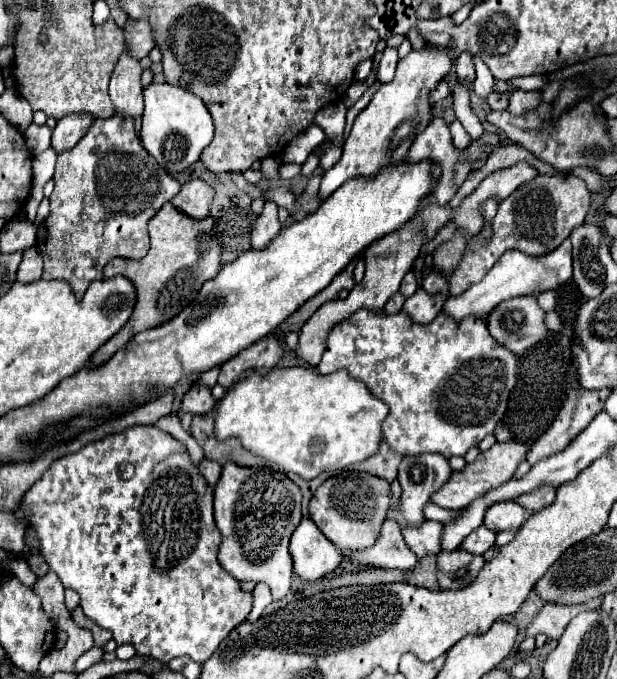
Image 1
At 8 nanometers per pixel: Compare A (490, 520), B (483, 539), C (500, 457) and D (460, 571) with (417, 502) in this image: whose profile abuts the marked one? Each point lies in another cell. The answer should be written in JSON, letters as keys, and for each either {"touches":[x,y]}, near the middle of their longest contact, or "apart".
{"A":"apart","B":"apart","C":{"touches":[441,486]},"D":"apart"}

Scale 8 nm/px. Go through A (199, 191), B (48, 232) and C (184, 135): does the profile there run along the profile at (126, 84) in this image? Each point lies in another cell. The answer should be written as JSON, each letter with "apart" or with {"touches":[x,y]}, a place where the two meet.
{"A":"apart","B":{"touches":[124,118]},"C":{"touches":[142,102]}}

